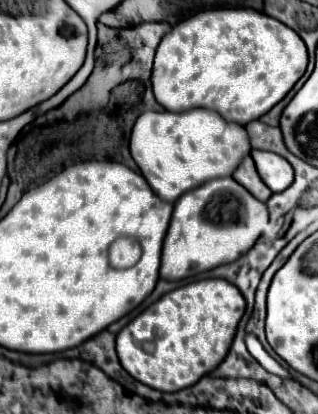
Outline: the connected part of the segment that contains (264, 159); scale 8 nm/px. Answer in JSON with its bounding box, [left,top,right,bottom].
[250,151,294,193]

